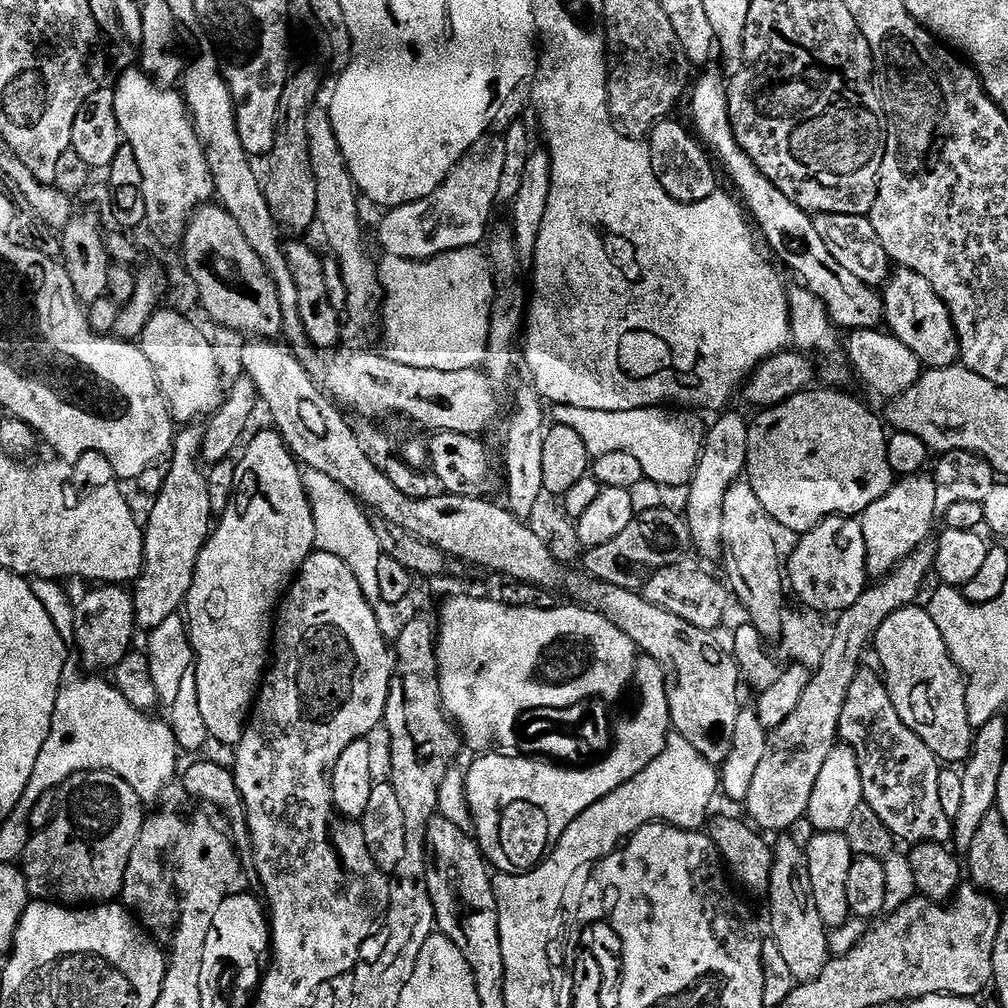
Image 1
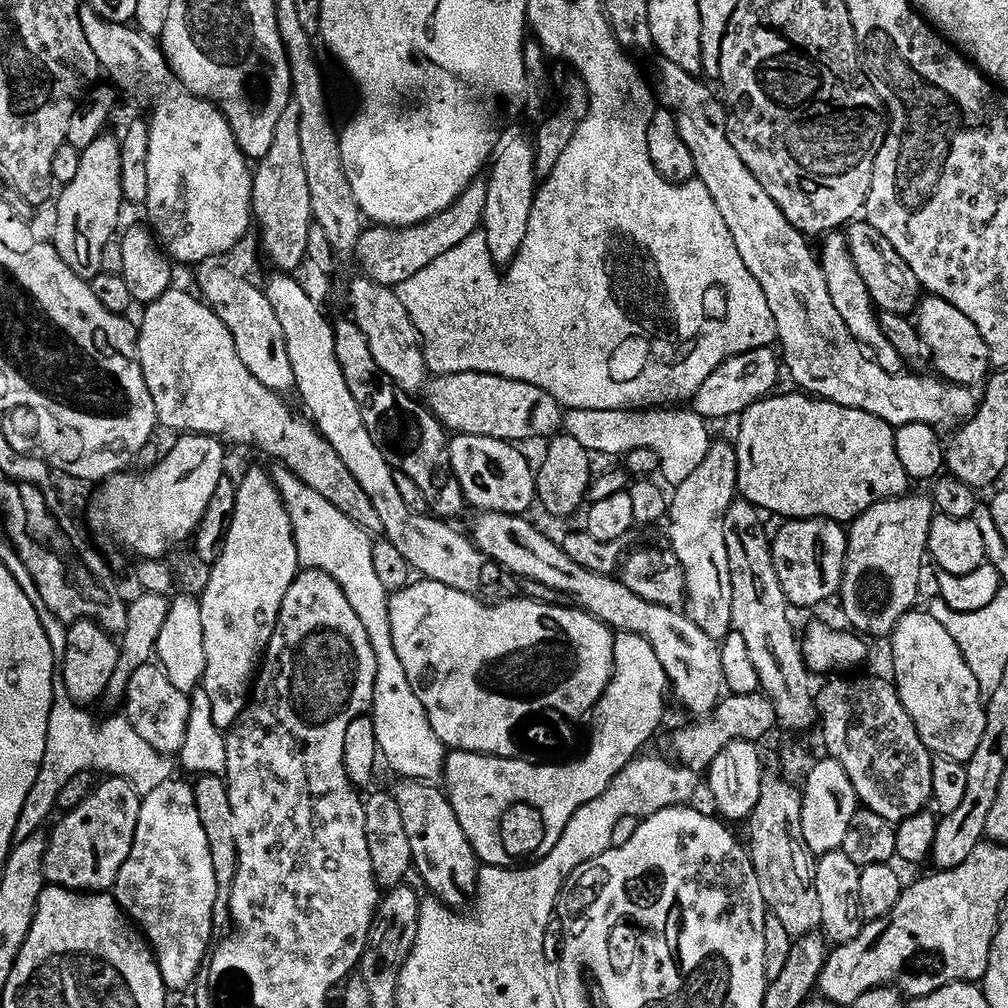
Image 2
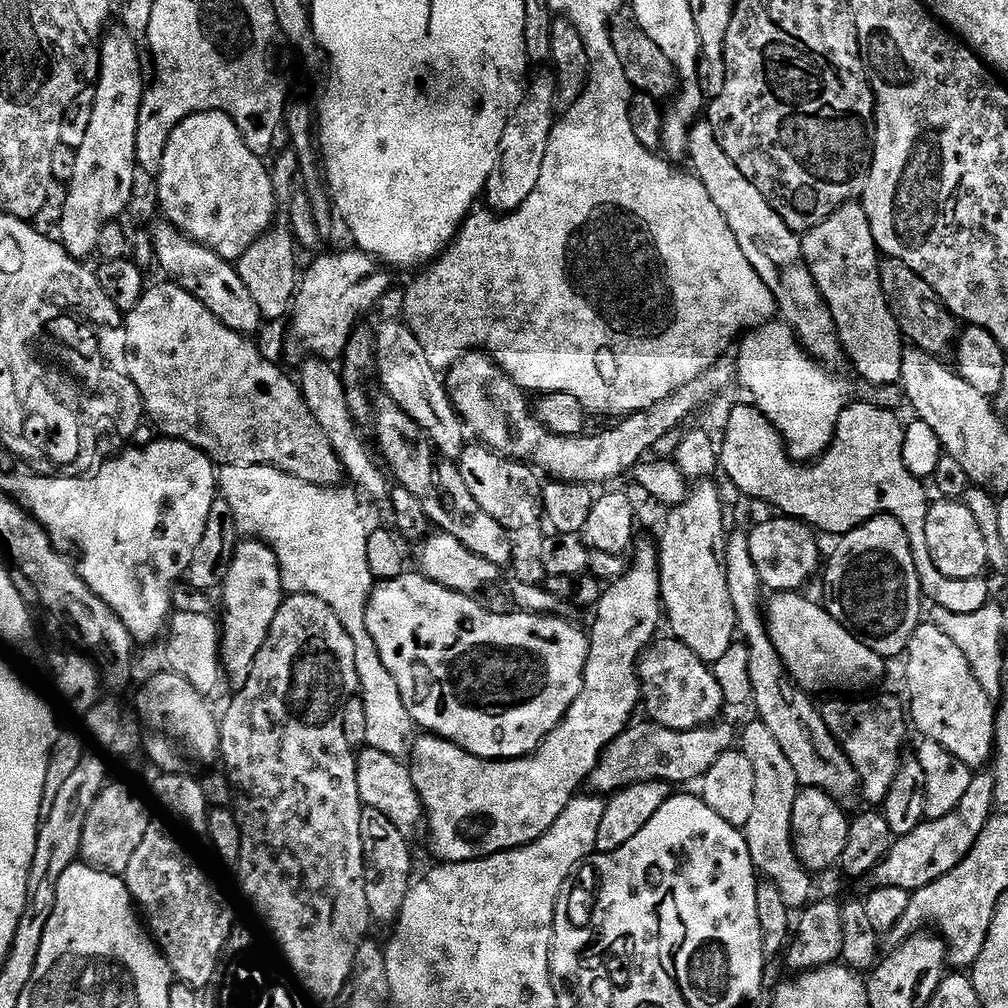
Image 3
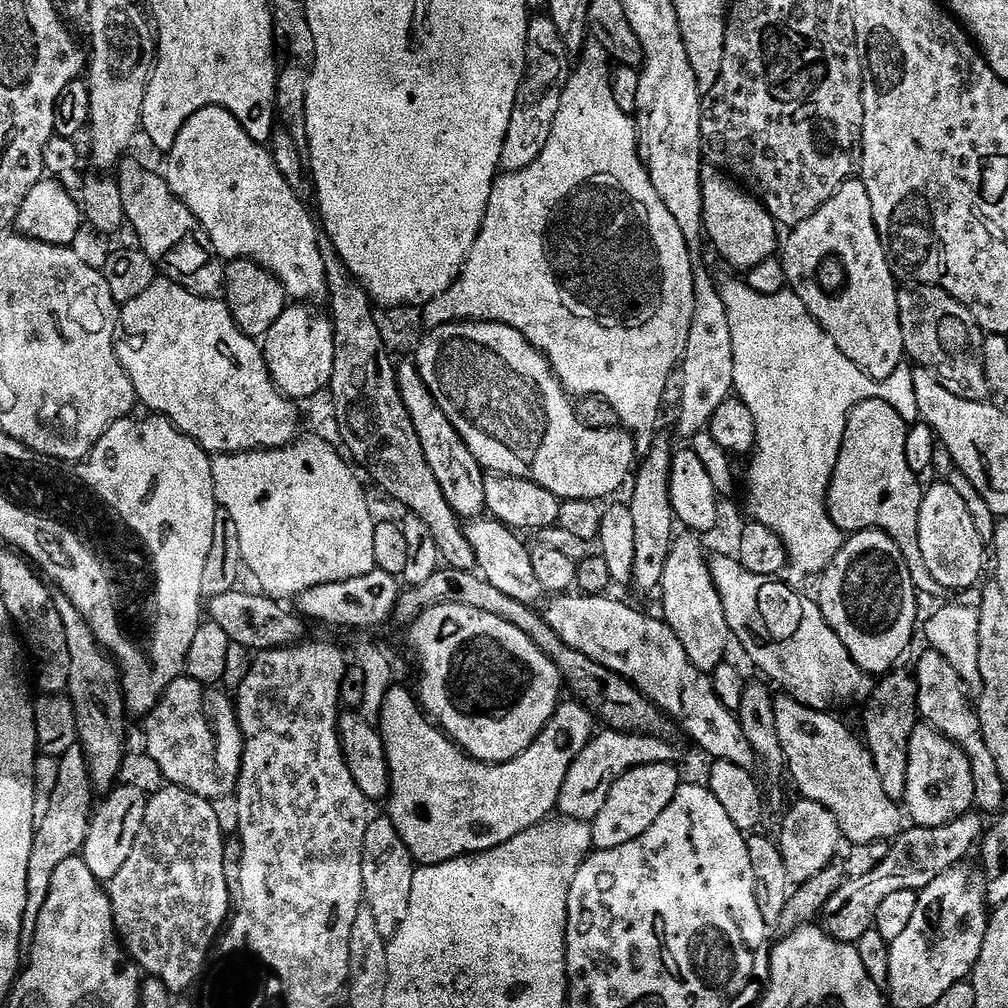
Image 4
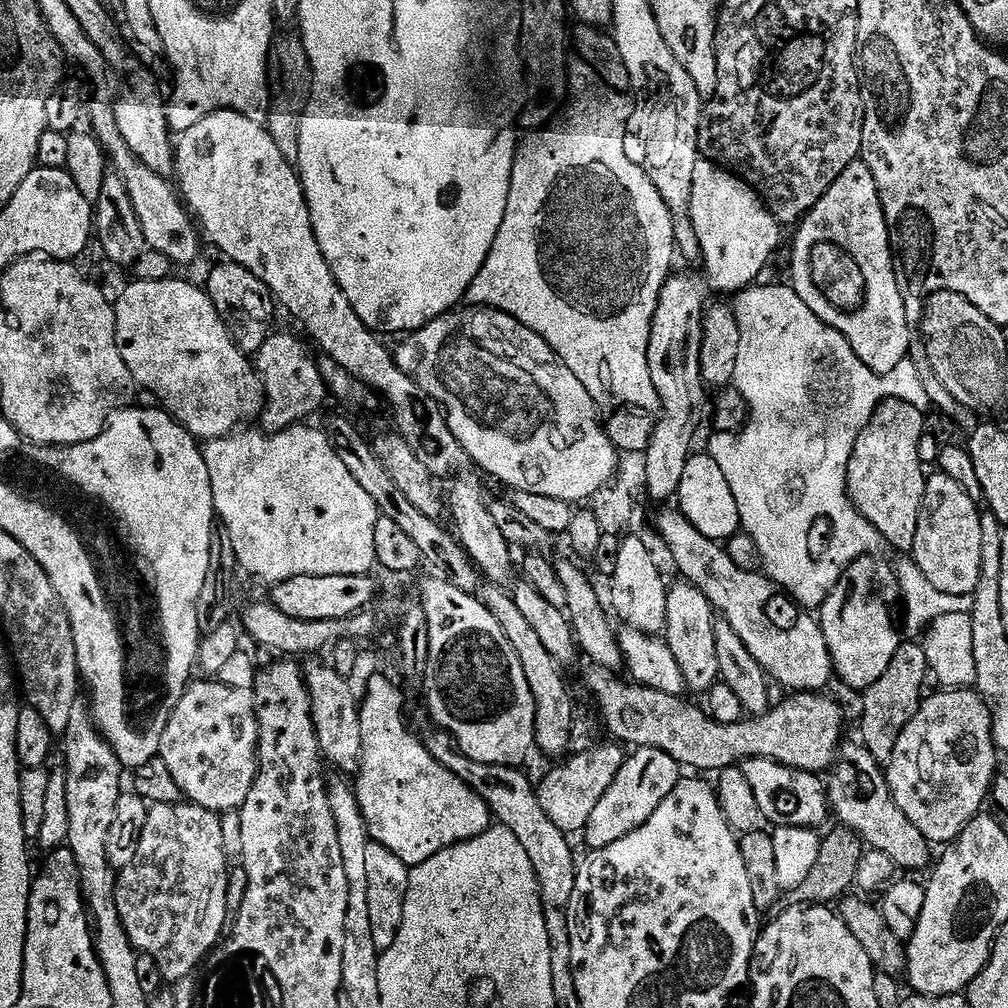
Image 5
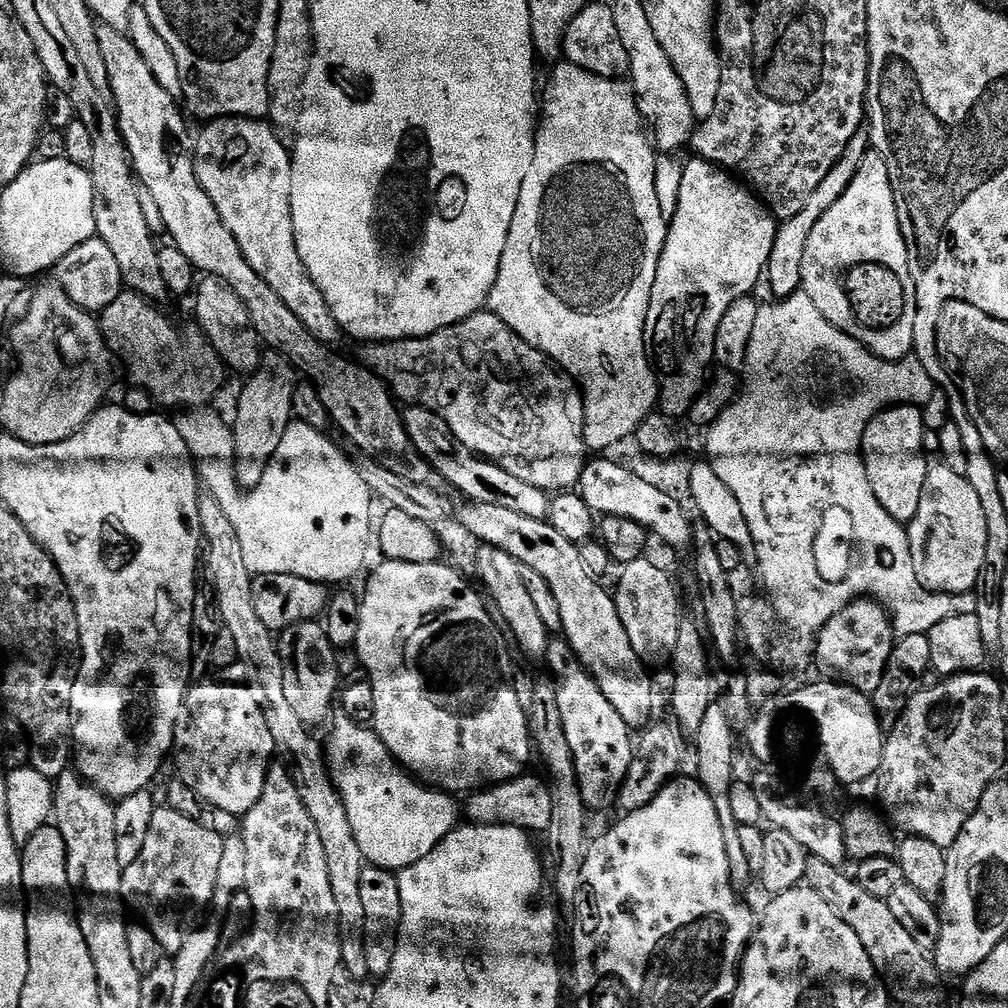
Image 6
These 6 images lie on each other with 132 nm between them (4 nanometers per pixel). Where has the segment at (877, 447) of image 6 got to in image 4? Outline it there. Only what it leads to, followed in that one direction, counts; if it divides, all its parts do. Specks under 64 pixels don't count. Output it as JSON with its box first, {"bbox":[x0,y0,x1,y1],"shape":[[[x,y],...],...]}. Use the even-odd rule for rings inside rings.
{"bbox":[828,400,946,597],"shape":[[[867,400],[858,406],[854,406],[854,410],[848,419],[846,434],[844,435],[842,450],[836,463],[836,469],[832,471],[832,484],[828,488],[828,513],[834,522],[834,526],[838,526],[840,531],[845,534],[865,532],[868,528],[874,528],[877,532],[884,532],[890,538],[894,538],[898,550],[902,550],[902,558],[906,558],[906,566],[910,566],[910,578],[914,578],[914,586],[916,587],[917,593],[919,593],[921,597],[945,595],[946,590],[938,582],[934,582],[934,574],[930,574],[930,570],[926,566],[926,558],[922,558],[922,546],[918,546],[918,514],[922,510],[922,498],[924,497],[925,489],[922,487],[922,484],[920,488],[920,482],[922,482],[921,477],[917,475],[914,470],[910,470],[910,465],[906,460],[906,444],[910,424],[904,421],[903,415],[905,416],[905,413],[901,411],[901,409],[889,404],[887,400]]]}

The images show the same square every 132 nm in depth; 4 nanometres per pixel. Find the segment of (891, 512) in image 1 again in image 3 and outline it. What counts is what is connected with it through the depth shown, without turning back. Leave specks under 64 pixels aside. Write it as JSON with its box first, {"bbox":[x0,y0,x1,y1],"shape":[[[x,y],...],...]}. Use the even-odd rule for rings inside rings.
{"bbox":[823,516,922,658],"shape":[[[876,516],[868,520],[862,526],[850,530],[846,535],[835,541],[836,549],[832,557],[827,557],[824,576],[824,600],[823,607],[846,630],[853,632],[856,637],[874,654],[891,658],[891,656],[903,657],[908,650],[908,643],[914,634],[914,630],[922,622],[920,616],[920,579],[918,570],[914,566],[914,554],[910,550],[910,538],[906,538],[906,530],[902,530],[902,522],[898,522],[893,516]]]}

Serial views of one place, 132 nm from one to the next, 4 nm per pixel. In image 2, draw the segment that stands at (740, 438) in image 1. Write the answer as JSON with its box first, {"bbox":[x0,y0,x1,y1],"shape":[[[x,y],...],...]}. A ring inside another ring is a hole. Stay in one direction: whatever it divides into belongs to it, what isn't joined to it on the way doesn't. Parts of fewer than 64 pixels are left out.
{"bbox":[666,443,738,642],"shape":[[[713,443],[712,448],[702,458],[702,466],[686,478],[686,482],[675,485],[670,496],[670,507],[666,517],[668,524],[668,540],[670,549],[681,563],[685,572],[685,586],[687,588],[686,614],[711,640],[722,642],[728,637],[732,627],[732,579],[730,578],[730,558],[726,554],[726,534],[724,523],[726,514],[730,510],[733,500],[737,499],[738,489],[738,458],[736,449],[731,443]]]}

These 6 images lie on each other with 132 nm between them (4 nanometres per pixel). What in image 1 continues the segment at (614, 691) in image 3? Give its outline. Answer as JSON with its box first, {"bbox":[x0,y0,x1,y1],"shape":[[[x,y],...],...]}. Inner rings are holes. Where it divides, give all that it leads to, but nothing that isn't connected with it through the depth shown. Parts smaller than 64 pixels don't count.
{"bbox":[466,645,672,874],"shape":[[[637,645],[633,646],[632,666],[627,679],[617,692],[613,696],[608,696],[605,692],[588,693],[588,696],[584,696],[584,720],[588,720],[590,726],[586,740],[590,744],[594,760],[598,762],[595,771],[562,773],[537,765],[526,765],[516,756],[499,754],[477,755],[477,760],[466,768],[466,794],[472,811],[474,839],[480,845],[484,859],[497,873],[519,874],[532,871],[556,847],[566,826],[570,826],[570,822],[574,822],[578,814],[594,806],[594,802],[606,798],[606,794],[618,790],[618,786],[630,782],[630,778],[642,774],[642,770],[646,770],[646,766],[650,766],[650,762],[654,762],[654,758],[662,754],[672,728],[668,687],[662,666],[658,666],[654,658],[641,655]]]}

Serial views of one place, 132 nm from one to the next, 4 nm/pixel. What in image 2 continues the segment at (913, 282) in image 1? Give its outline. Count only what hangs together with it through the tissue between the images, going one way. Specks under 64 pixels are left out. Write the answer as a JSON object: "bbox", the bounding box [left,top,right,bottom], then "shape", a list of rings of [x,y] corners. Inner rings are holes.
{"bbox":[914,294,993,390],"shape":[[[928,294],[921,299],[914,323],[920,330],[921,345],[932,355],[932,364],[941,372],[943,379],[949,384],[959,384],[969,390],[983,385],[993,371],[990,350],[986,342],[982,342],[982,334],[978,334],[978,326],[958,310],[958,306],[950,306],[942,298]]]}

